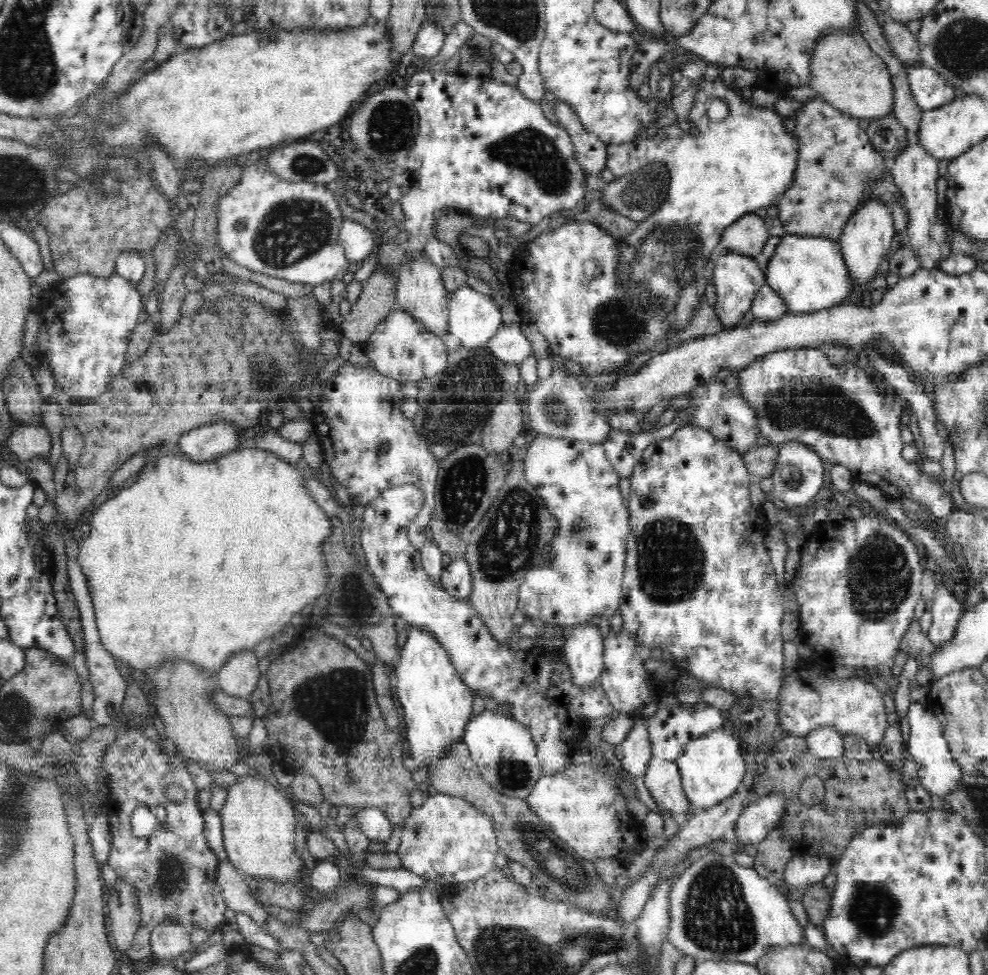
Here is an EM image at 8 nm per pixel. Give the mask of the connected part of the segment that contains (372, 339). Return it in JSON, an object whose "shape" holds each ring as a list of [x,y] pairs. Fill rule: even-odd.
{"shape":[[[393,308],[364,342],[366,356],[379,374],[398,382],[419,382],[438,375],[448,368],[448,351],[445,342],[408,311]]]}

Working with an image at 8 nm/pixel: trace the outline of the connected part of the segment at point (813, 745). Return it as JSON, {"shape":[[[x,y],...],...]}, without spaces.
{"shape":[[[821,727],[805,737],[807,750],[817,758],[834,759],[844,755],[844,737],[832,727]]]}

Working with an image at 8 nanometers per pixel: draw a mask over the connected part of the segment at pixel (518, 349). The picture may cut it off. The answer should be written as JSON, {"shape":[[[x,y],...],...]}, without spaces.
{"shape":[[[520,323],[504,324],[486,344],[490,354],[518,368],[528,356],[534,354],[530,340],[524,336],[520,328]]]}

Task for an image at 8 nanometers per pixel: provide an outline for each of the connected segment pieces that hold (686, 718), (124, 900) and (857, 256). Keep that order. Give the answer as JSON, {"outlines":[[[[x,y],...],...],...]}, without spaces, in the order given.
{"outlines":[[[[694,703],[687,706],[683,704],[678,706],[660,705],[658,712],[644,724],[646,724],[646,728],[649,728],[653,757],[675,762],[681,758],[686,746],[691,741],[717,729],[723,729],[725,720],[722,711],[718,708],[703,703]]],[[[118,878],[115,887],[110,890],[108,912],[112,942],[117,946],[119,953],[126,953],[139,929],[141,912],[138,906],[135,888]]],[[[871,197],[860,203],[858,210],[847,219],[845,230],[838,242],[845,256],[846,267],[850,270],[850,279],[854,279],[853,288],[860,290],[876,278],[878,267],[889,252],[896,232],[891,213],[885,202],[877,202],[877,199]]]]}

